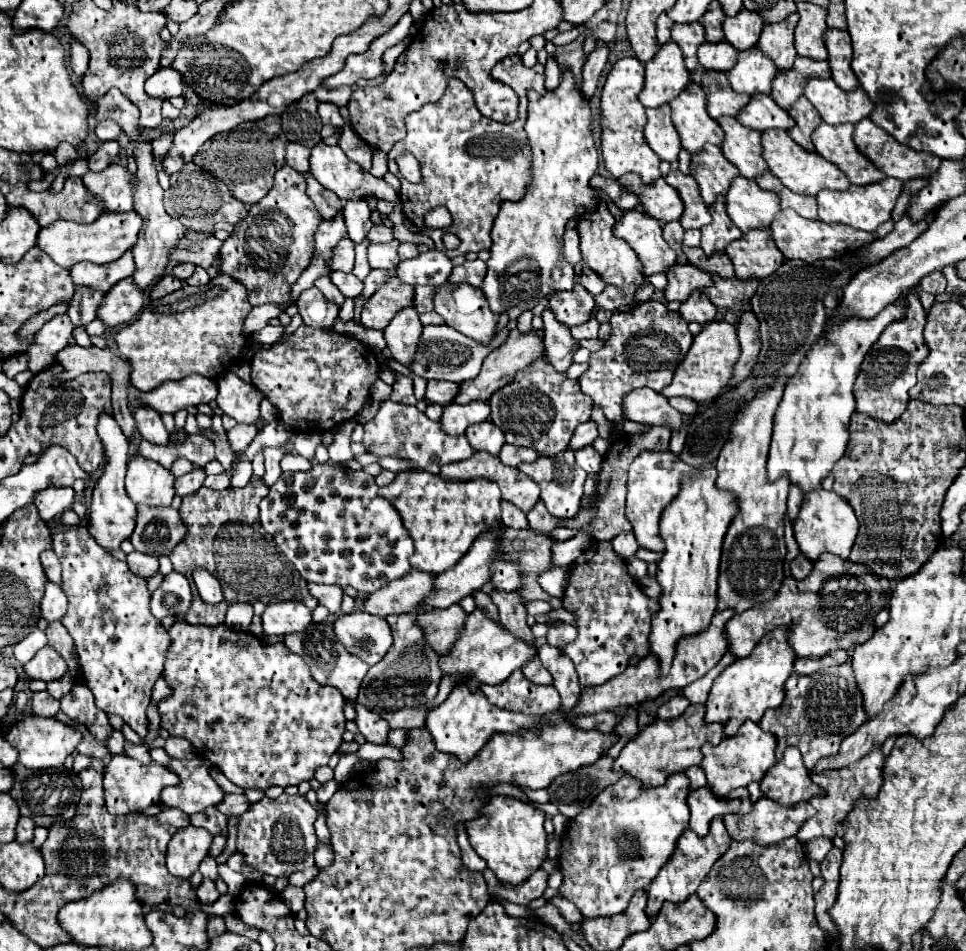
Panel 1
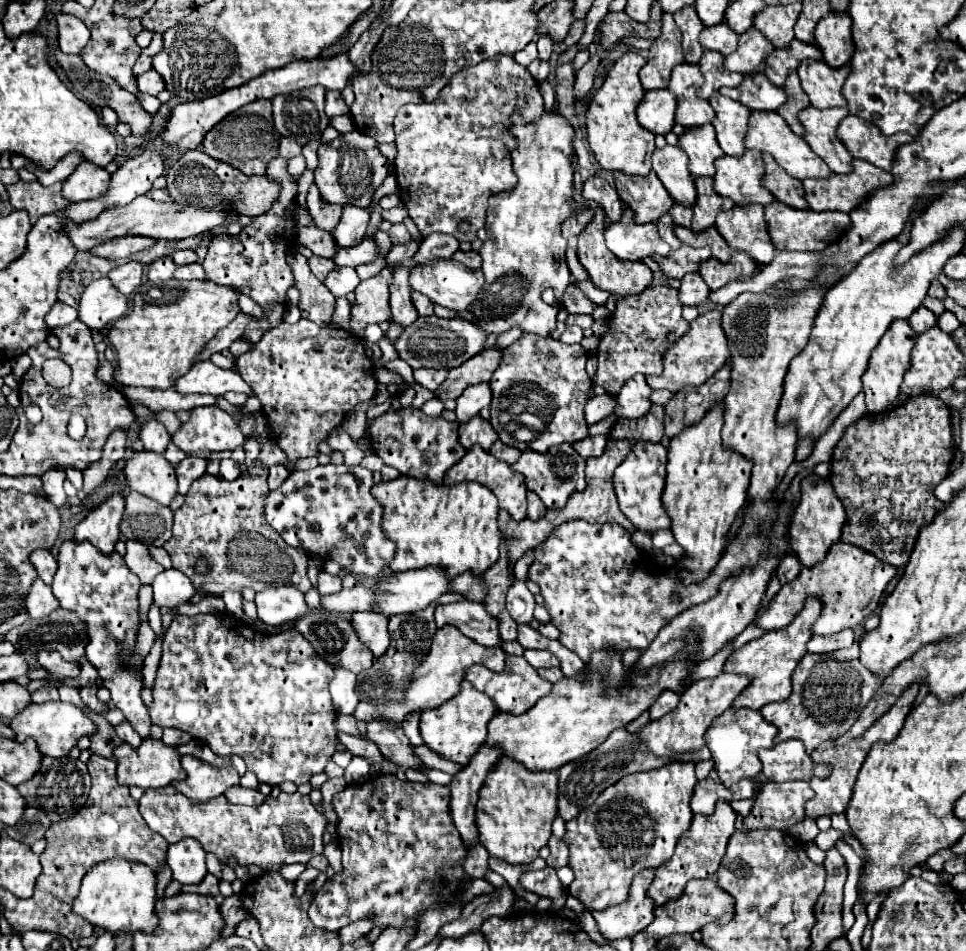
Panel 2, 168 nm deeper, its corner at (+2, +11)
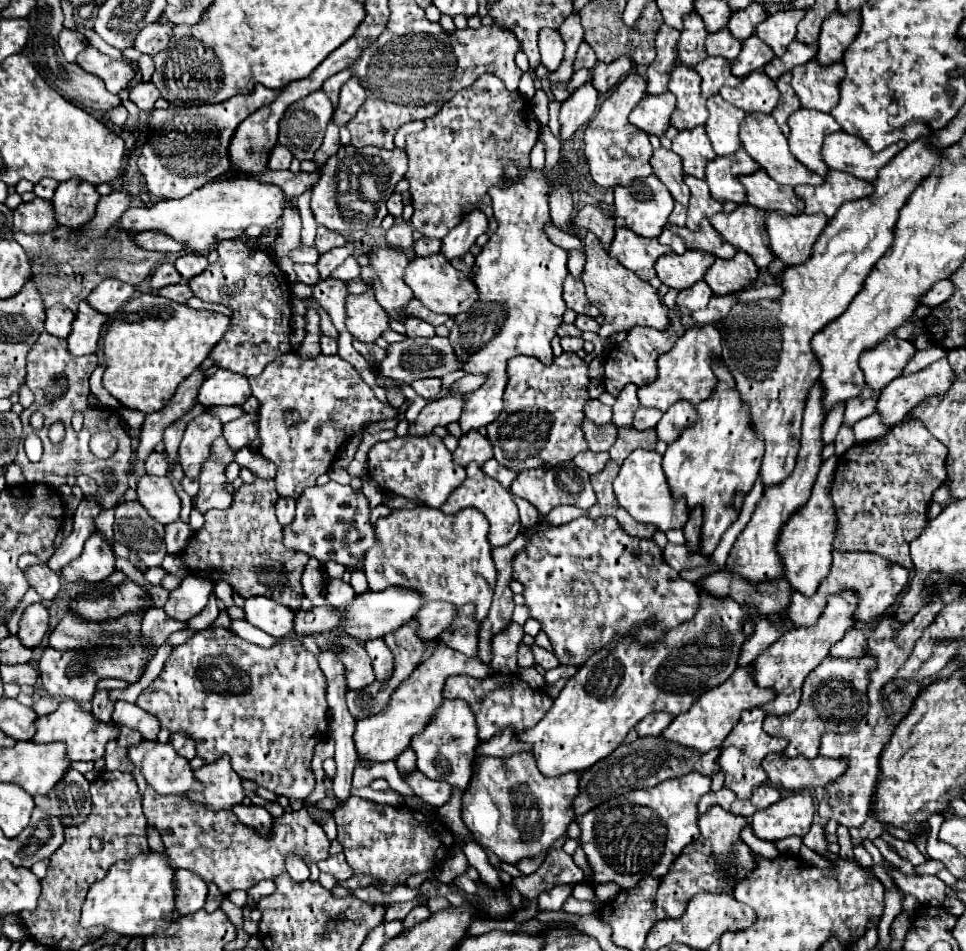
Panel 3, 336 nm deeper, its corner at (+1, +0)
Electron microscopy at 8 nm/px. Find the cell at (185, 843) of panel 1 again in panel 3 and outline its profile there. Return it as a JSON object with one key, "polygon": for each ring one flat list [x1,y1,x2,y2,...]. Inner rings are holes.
{"polygon":[[177,870,175,876,187,876,187,880,181,878,177,884,177,900,175,900,177,912,185,916,201,910,207,896,207,884,189,870]]}

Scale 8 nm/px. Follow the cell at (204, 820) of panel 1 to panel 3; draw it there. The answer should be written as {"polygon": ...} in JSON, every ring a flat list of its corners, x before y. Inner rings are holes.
{"polygon":[[147,786,145,794,143,794,143,812,147,816,149,826,153,826,161,832,163,844,167,848,167,854,171,856,173,866,185,868,185,870,197,874,199,878,203,878,205,882,215,882,223,894,229,894,231,890,249,890,251,886,255,886,257,882,261,882,265,878,275,880,281,872,285,872,285,856,291,852,299,854,307,864,313,860,319,862,319,860,329,858,329,838,325,836,323,828,311,820,309,812,305,808,297,810,297,812,285,812,281,818,277,818,273,824,271,838,263,838,249,826,243,826,231,810,207,810,205,806,199,806,197,802,189,800,187,796,155,794,155,790,151,790,151,786]]}

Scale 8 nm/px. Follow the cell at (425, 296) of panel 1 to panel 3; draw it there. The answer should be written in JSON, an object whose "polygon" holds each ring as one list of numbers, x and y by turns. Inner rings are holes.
{"polygon":[[407,318,405,322,405,328,407,328,407,336,409,338,415,338,415,336,421,336,421,338,431,338,435,336,435,328,419,318]]}

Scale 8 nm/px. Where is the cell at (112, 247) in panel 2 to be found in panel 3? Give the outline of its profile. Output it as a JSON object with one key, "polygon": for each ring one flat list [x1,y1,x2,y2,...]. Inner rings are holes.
{"polygon":[[141,232,133,240,137,246,145,250,153,250,153,252,183,252,185,250,185,246,179,246,179,242,175,242,173,238,167,238,167,234]]}

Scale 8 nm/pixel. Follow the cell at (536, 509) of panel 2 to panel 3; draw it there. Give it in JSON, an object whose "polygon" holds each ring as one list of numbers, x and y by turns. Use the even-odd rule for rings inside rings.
{"polygon":[[513,496,513,502,515,502,517,508,519,508,521,526,523,526,523,528,531,528,531,526,539,520,539,512,535,510,535,506,531,506,527,500,523,500,523,498,515,498,515,496]]}

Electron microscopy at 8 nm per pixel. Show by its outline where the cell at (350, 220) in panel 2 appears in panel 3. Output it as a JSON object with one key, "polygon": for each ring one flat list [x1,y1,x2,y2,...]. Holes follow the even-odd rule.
{"polygon":[[347,242,347,246,343,246,343,248,335,248,335,250,327,252,327,254,321,254,321,256,319,256,319,262,315,264,317,270,319,270,319,278,321,278,321,280,327,280,327,278,331,276,331,272,333,272,339,264,343,264,343,260,345,260,347,256,351,256,351,254,353,254,353,244,351,244,351,242]]}

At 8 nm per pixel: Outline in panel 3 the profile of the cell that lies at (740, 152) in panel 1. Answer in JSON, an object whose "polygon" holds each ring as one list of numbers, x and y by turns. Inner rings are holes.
{"polygon":[[719,94,707,98,707,110,709,118,705,122,705,130,715,154,719,156,733,154,741,146,739,124,745,118,743,110,731,106]]}

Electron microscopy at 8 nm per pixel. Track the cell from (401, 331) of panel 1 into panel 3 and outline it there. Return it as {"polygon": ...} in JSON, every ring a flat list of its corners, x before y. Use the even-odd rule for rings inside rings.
{"polygon":[[377,246,369,252,369,264,375,270,375,278,371,282,375,298,395,320,405,320,399,312,413,298,409,286,405,286,403,282,407,262,409,260,405,252,391,246]]}

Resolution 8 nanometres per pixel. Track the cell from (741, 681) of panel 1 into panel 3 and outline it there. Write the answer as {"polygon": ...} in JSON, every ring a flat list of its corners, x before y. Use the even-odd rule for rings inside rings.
{"polygon":[[843,590,843,594,833,594,819,616,819,622,815,626,803,628,803,630,789,630,785,632,773,646,769,646,757,660,755,660,755,682,759,686,769,686,777,692,775,700,767,702,763,710,767,714,789,714,799,706,801,700,801,686,811,670,815,670,823,658,829,656,829,650,833,644,837,644,845,632,851,626,851,614,855,614,855,606,859,604,859,598,851,594,851,590]]}

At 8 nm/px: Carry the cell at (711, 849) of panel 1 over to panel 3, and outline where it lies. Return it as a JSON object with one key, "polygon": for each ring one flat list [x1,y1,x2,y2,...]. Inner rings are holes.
{"polygon":[[711,806,707,814,699,818,701,836,695,844,687,846,683,854,671,864,671,870,667,872,667,878,661,880,661,886,657,890,655,906,663,908,669,918,681,918,689,898,693,898,699,892,725,892,729,894,735,888,735,882,741,882,755,870,755,856,751,854,749,846,741,840,741,830,747,826,749,820,745,816,735,816,721,806],[701,842,701,844,699,844],[733,858,735,866,727,866,727,860]]}

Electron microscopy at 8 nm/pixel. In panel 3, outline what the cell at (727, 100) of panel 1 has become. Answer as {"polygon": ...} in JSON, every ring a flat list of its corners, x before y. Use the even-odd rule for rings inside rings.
{"polygon":[[707,56,703,62,699,62,699,66,695,66,695,70,703,78,701,92,705,98,719,94,719,90,723,86,737,86,741,82,741,78,731,74,729,60,721,58,721,56]]}

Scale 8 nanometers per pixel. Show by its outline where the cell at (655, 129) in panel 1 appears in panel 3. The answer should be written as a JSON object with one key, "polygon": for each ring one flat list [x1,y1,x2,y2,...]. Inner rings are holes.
{"polygon":[[671,92,659,96,645,94,629,114,629,120,631,124,635,124,639,130,647,134,663,136,665,130,669,128,673,110,675,110,675,96]]}

